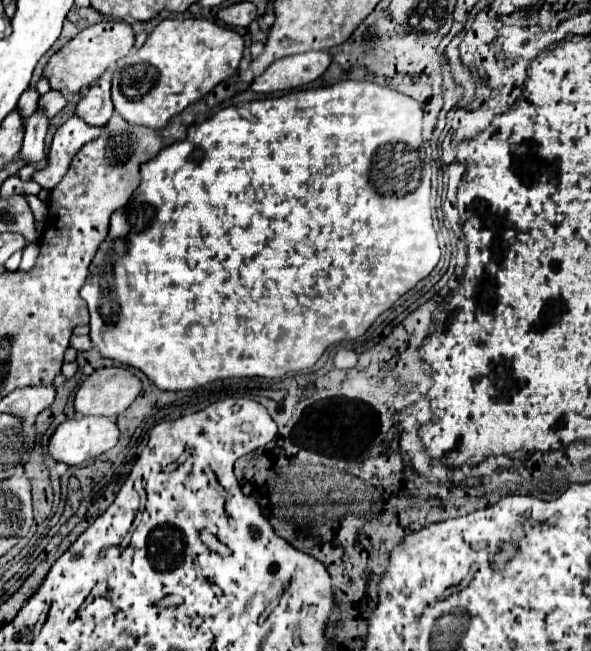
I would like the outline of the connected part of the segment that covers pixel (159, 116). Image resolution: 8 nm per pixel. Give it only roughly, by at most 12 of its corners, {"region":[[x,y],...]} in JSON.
{"region":[[161,20],[115,64],[113,106],[165,128],[239,68],[215,21]]}

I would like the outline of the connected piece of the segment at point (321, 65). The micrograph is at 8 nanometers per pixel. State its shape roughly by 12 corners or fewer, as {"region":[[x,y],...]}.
{"region":[[327,50],[275,60],[251,90],[271,94],[305,86],[329,68]]}

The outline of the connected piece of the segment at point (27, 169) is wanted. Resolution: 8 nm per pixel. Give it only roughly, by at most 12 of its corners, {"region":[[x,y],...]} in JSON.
{"region":[[49,148],[46,157],[39,163],[27,164],[18,172],[23,181],[31,180],[32,174],[46,167]]}

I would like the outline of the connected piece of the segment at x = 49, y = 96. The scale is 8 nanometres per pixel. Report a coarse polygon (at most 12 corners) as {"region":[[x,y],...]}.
{"region":[[59,90],[39,98],[39,106],[49,118],[65,108],[67,98]]}

